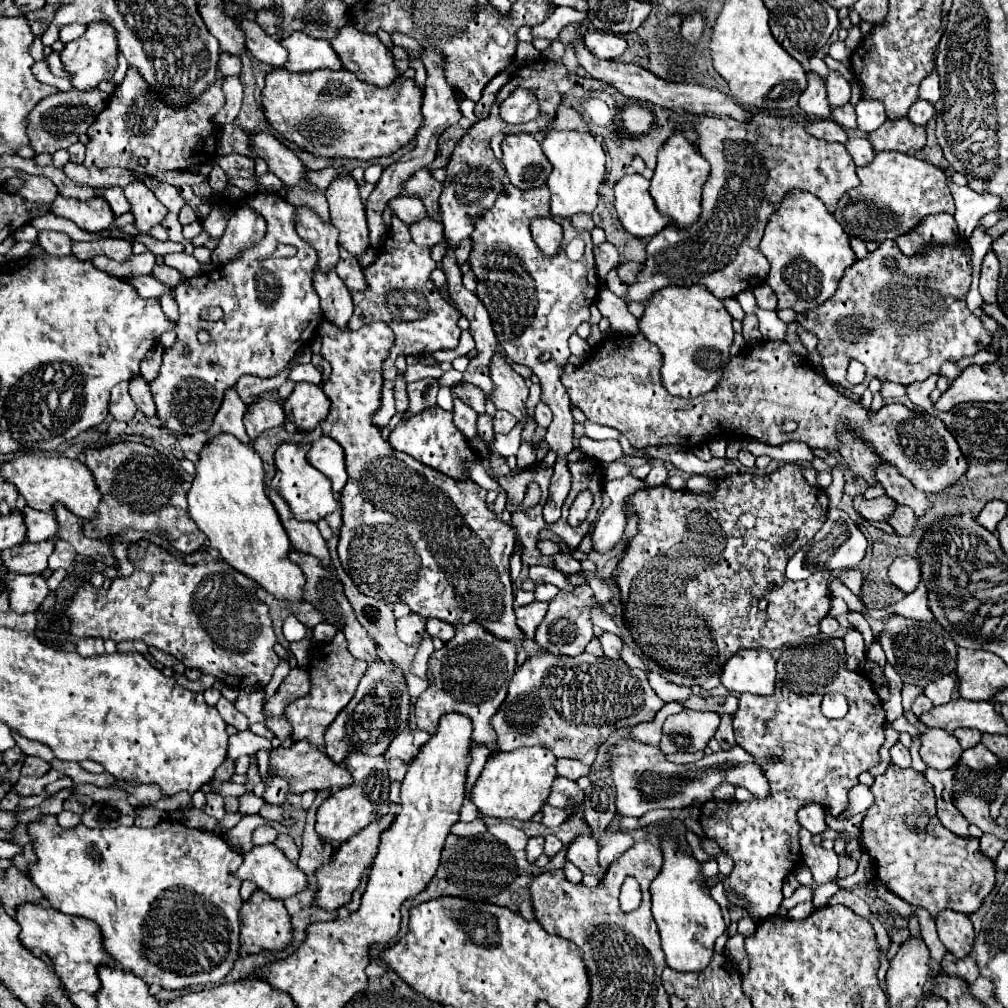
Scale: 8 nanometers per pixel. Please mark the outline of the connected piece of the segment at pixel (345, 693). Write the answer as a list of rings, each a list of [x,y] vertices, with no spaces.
[[[342,631],[336,633],[332,643],[326,643],[320,647],[320,651],[314,655],[314,659],[310,661],[310,675],[312,675],[312,689],[306,697],[298,699],[296,703],[290,703],[286,707],[286,717],[292,723],[292,739],[294,741],[310,741],[314,747],[324,747],[324,731],[328,729],[328,725],[332,723],[332,719],[336,719],[336,715],[344,709],[344,705],[348,705],[348,701],[352,699],[358,681],[362,679],[362,675],[366,673],[366,661],[360,661],[356,657],[350,655],[348,645],[346,645],[346,637]]]

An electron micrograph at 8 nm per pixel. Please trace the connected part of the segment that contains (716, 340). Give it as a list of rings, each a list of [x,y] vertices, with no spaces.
[[[664,287],[660,291],[654,291],[654,295],[644,303],[644,315],[638,319],[640,333],[650,341],[656,343],[662,351],[664,363],[662,363],[662,383],[664,387],[676,395],[676,397],[698,397],[706,391],[712,391],[716,383],[720,381],[724,363],[730,359],[730,345],[734,337],[732,329],[732,317],[728,311],[724,311],[724,305],[714,295],[708,295],[704,287]]]

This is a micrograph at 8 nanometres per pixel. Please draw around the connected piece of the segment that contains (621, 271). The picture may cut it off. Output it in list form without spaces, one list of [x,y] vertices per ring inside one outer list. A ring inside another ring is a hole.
[[[622,261],[616,267],[616,273],[624,283],[632,283],[632,279],[636,277],[636,271],[640,271],[640,263],[636,263],[636,261]]]

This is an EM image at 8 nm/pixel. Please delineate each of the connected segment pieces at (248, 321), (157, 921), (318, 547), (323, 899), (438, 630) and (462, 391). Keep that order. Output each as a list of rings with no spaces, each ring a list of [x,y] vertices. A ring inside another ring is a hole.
[[[256,193],[250,199],[252,207],[262,213],[268,223],[266,235],[250,249],[244,249],[236,259],[216,269],[212,275],[206,275],[208,283],[204,287],[190,287],[188,281],[182,281],[174,289],[174,301],[180,309],[180,321],[176,327],[176,343],[164,351],[162,365],[158,375],[150,383],[150,393],[156,403],[156,417],[164,427],[182,435],[206,433],[222,399],[224,391],[232,387],[242,375],[258,375],[258,377],[274,377],[278,375],[288,361],[296,355],[296,351],[304,345],[296,345],[298,341],[310,341],[318,329],[322,319],[310,319],[320,311],[320,299],[312,287],[313,271],[317,264],[317,253],[308,247],[304,239],[298,237],[294,229],[294,205],[282,199],[278,193]],[[278,245],[294,245],[294,257],[276,257],[274,251]],[[204,307],[220,307],[224,311],[220,321],[202,321],[200,311]],[[198,331],[208,331],[210,341],[200,343]],[[182,347],[192,347],[190,355],[182,355]]]
[[[46,815],[36,823],[30,823],[28,833],[32,835],[34,849],[38,855],[38,863],[28,867],[28,877],[32,879],[32,883],[44,893],[44,897],[50,901],[50,905],[54,909],[58,909],[60,913],[70,913],[70,915],[78,915],[84,919],[92,919],[94,923],[100,925],[102,929],[102,937],[104,937],[104,947],[106,951],[120,963],[120,967],[124,971],[130,971],[134,975],[138,975],[140,979],[144,979],[148,985],[156,983],[164,989],[188,989],[192,985],[208,985],[208,983],[220,983],[234,967],[234,961],[238,959],[238,951],[240,951],[240,919],[238,919],[238,911],[242,907],[240,901],[240,879],[234,877],[234,871],[240,867],[242,863],[242,853],[234,851],[222,837],[214,835],[212,831],[200,831],[200,829],[190,829],[178,821],[162,821],[160,825],[152,827],[152,829],[140,829],[140,827],[114,827],[114,829],[88,829],[82,823],[74,829],[62,829],[56,823],[54,815]]]
[[[268,489],[268,497],[288,533],[288,539],[290,543],[302,551],[302,553],[310,553],[310,555],[316,555],[326,567],[330,567],[330,555],[328,555],[328,547],[326,547],[326,541],[322,539],[318,527],[314,523],[308,523],[308,521],[298,521],[294,519],[294,515],[290,513],[290,507],[288,503],[278,495],[278,491],[274,489]]]
[[[394,809],[380,821],[380,823],[370,823],[360,835],[354,835],[348,843],[344,843],[334,859],[326,865],[322,865],[316,873],[318,877],[318,897],[316,897],[316,905],[320,905],[322,909],[338,909],[342,905],[346,905],[352,899],[352,893],[358,889],[362,875],[372,867],[374,857],[378,853],[378,845],[380,845],[380,835],[384,829],[388,829],[388,825],[394,821]]]
[[[428,619],[428,621],[426,621],[426,631],[430,633],[430,637],[438,637],[438,639],[442,639],[444,643],[454,637],[454,625],[444,623],[444,621],[440,621],[440,619]]]
[[[456,385],[454,395],[468,403],[476,413],[484,413],[484,391],[476,385]]]

